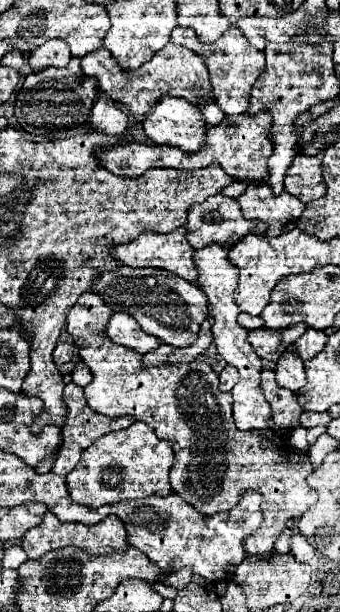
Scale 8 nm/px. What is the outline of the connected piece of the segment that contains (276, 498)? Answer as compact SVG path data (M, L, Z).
M83 294L79 296L77 304L71 308L67 316L67 332L75 338L75 344L79 346L81 360L91 368L93 380L85 386L85 398L91 410L109 416L109 418L121 418L121 416L133 416L139 422L145 422L159 439L169 440L173 444L175 452L175 464L171 468L171 486L173 492L179 494L187 504L195 506L203 516L211 516L223 510L231 510L243 492L255 490L263 496L261 500L261 512L263 522L243 542L243 550L249 556L259 554L271 554L273 544L283 532L289 518L299 518L303 512L307 512L317 502L317 492L307 484L307 476L313 472L309 456L299 454L293 450L279 450L277 446L269 448L269 442L259 442L259 434L247 434L241 430L235 430L233 418L231 418L231 394L219 390L219 378L211 370L207 362L193 360L183 366L151 366L151 370L141 368L141 356L133 350L127 350L125 346L113 344L107 338L106 325L114 314L111 307L101 296L97 294Z

